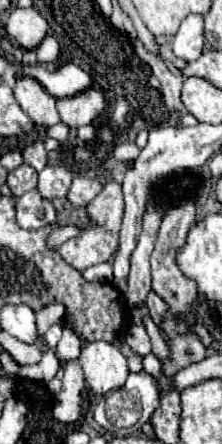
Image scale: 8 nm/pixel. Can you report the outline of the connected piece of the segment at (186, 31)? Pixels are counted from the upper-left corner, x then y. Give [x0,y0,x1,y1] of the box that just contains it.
[172,16,204,62]

